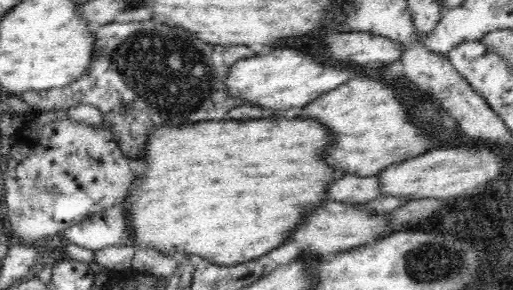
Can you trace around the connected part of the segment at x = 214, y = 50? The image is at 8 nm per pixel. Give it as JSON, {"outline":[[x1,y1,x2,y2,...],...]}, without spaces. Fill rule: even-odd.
{"outline":[[111,22,111,24,103,24,103,26,95,29,95,47,92,61,90,62,90,69,87,69,77,80,74,80,67,86,61,88,50,88,46,91,25,91,20,94,21,100,39,114,47,113,54,110,68,110,70,107,78,107,81,105,91,105,97,107,99,112,104,116,104,120,107,120,111,126,109,130,113,133,114,139,118,140,118,147,122,150,123,156,134,158,137,156,143,156,146,147,146,140,149,138,150,130,157,127,169,126,181,127,186,124,201,123,206,121,220,120,223,121,223,116,229,114,233,108,240,106,243,103,243,99,233,99,229,97,229,92,226,87,226,76,230,71,231,65,237,60,249,58,259,54,255,52,253,48,243,45,231,45,221,46,221,44,205,43,197,38,193,38,191,32,185,32,181,28,169,28,169,26,163,26,163,24,157,24,157,22,125,22,125,24,119,22]]}

